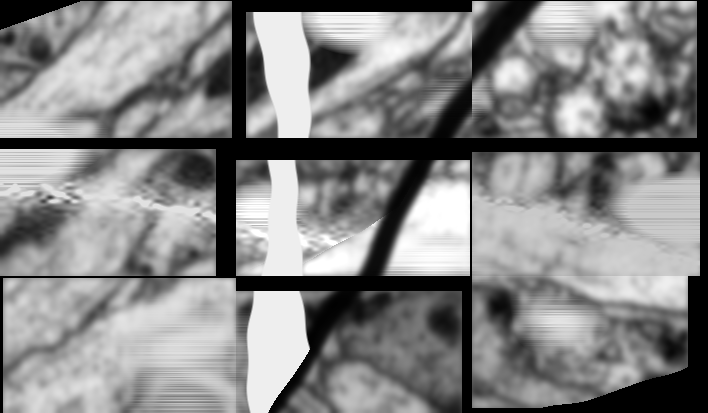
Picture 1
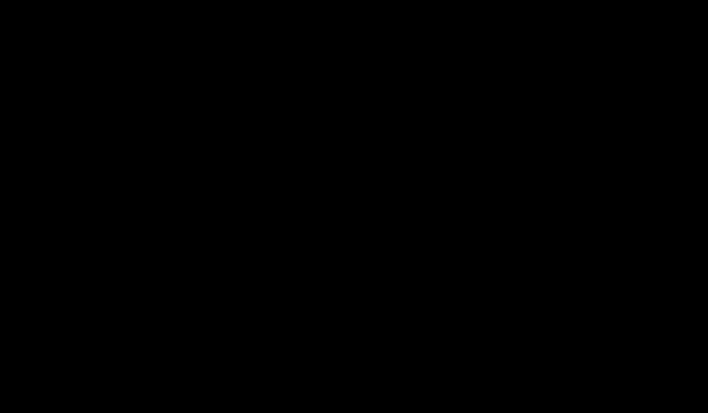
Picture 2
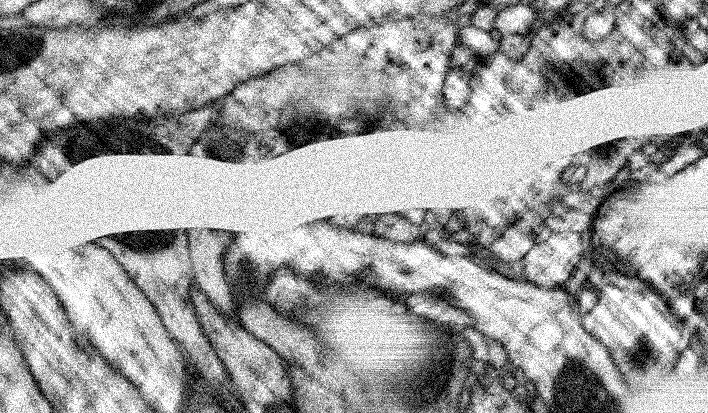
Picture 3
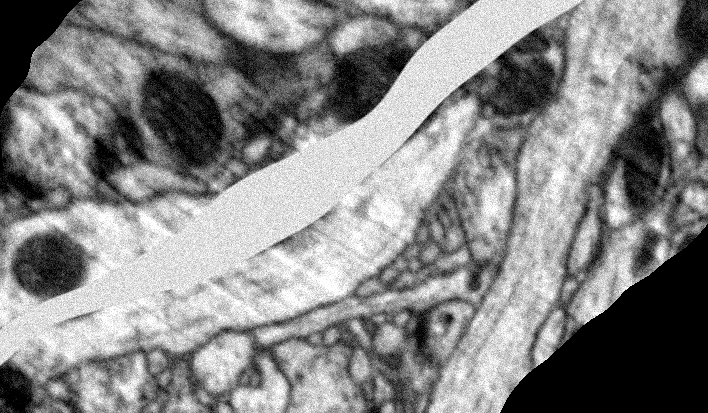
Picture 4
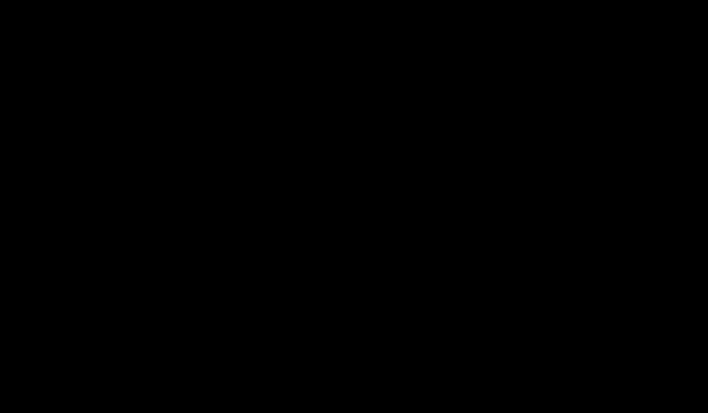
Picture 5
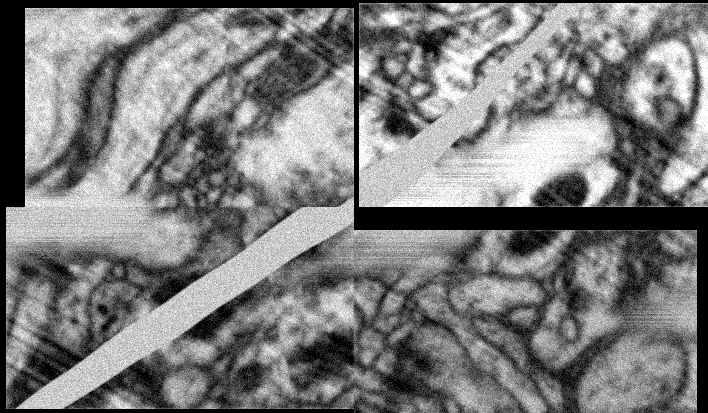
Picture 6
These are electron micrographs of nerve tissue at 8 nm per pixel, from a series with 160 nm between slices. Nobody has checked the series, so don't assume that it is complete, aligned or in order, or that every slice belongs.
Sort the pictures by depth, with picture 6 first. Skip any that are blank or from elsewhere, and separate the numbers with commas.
6, 1, 4, 3

